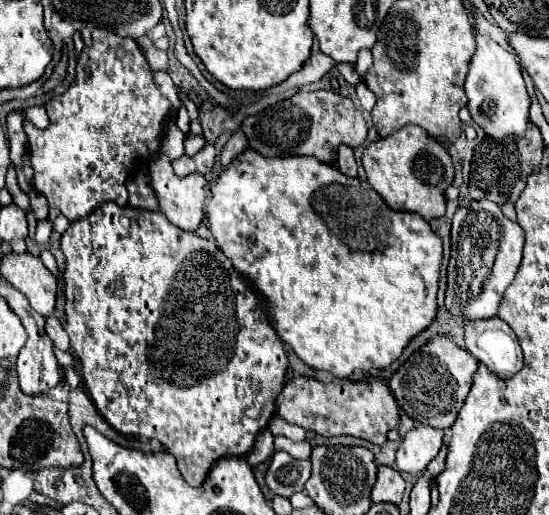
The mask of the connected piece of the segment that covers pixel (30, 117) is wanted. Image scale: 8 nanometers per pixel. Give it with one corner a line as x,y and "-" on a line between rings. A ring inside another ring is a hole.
32,106
32,108
26,108
26,110
24,110
24,120
32,122
36,128
46,128
46,126
50,124
44,106

